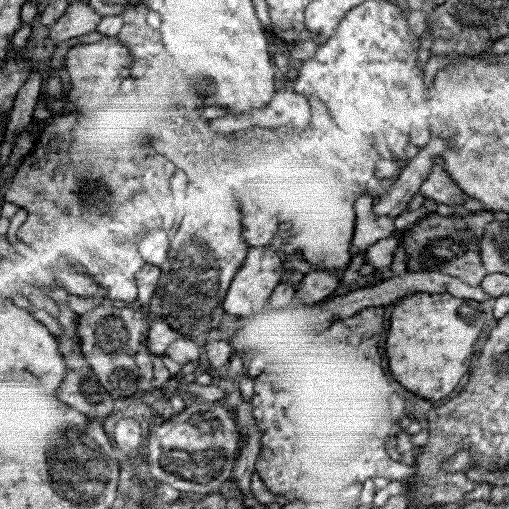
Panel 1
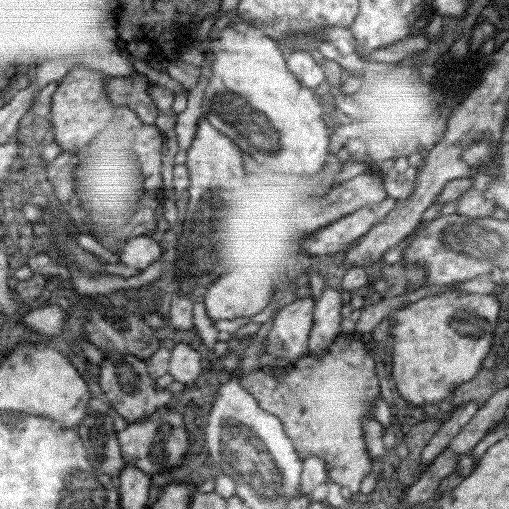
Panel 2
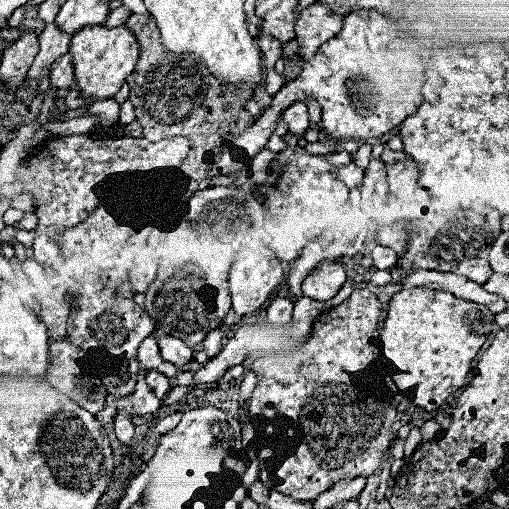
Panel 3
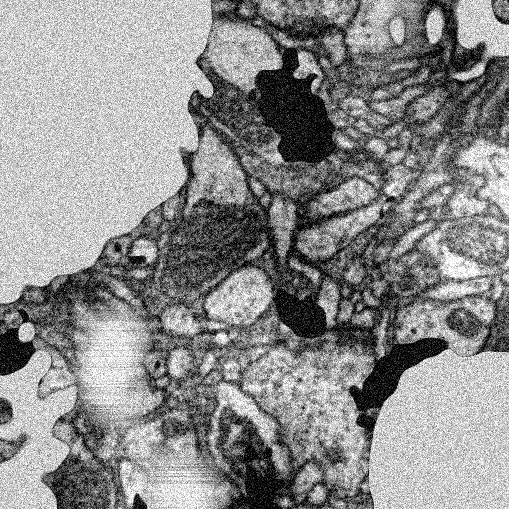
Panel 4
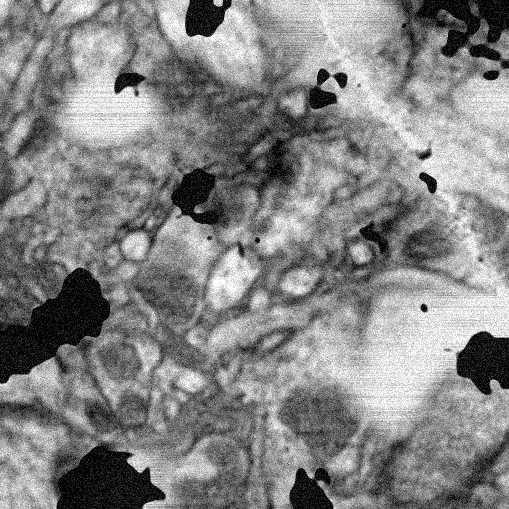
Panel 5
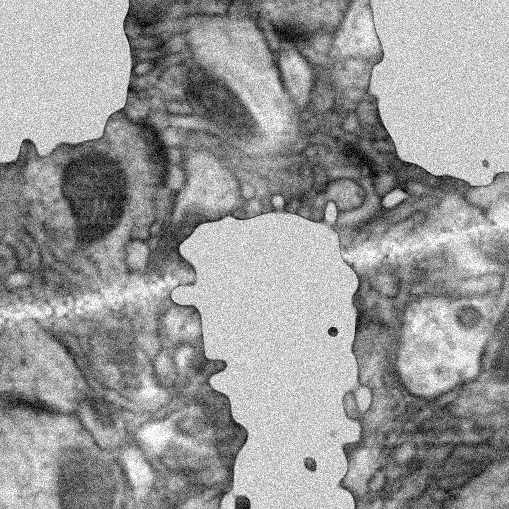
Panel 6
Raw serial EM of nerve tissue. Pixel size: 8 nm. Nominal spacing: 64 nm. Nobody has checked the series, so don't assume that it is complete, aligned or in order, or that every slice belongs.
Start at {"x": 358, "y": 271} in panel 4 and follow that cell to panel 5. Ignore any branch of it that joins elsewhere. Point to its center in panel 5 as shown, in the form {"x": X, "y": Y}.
{"x": 362, "y": 253}

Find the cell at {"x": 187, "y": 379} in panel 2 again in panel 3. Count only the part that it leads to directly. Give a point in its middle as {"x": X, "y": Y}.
{"x": 173, "y": 350}

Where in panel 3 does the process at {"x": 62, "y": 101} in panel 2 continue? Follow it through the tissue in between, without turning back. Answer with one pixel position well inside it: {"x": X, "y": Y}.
{"x": 104, "y": 57}

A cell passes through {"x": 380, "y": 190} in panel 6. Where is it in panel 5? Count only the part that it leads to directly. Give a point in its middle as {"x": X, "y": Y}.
{"x": 355, "y": 167}

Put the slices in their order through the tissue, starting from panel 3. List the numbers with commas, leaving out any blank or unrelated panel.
3, 5, 1, 6, 4, 2

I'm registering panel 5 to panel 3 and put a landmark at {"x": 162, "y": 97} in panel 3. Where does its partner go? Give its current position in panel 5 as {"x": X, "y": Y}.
{"x": 160, "y": 87}

